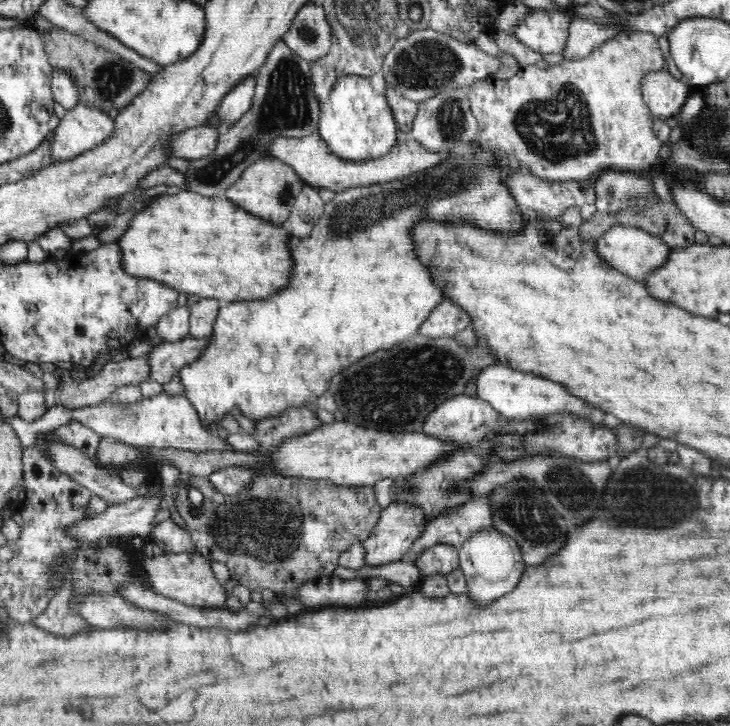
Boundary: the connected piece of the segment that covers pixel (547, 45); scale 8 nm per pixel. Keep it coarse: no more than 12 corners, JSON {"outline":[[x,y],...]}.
{"outline":[[531,10],[512,35],[541,55],[562,53],[567,13]]}

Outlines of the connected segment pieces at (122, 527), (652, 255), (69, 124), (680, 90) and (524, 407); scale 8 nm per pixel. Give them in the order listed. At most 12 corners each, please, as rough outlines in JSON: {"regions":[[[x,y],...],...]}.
{"regions":[[[163,488],[110,504],[66,533],[87,546],[100,538],[149,538]],[[612,226],[596,251],[613,269],[642,281],[672,248],[634,226]],[[78,104],[50,142],[53,162],[73,159],[114,132],[108,111]],[[652,70],[642,96],[657,119],[680,113],[693,92],[666,70]],[[507,365],[476,376],[476,394],[508,419],[576,415],[614,426],[564,385]]]}

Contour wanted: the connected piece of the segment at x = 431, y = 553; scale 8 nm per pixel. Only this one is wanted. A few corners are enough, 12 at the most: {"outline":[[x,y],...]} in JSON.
{"outline":[[428,547],[414,564],[424,577],[460,567],[458,549]]}

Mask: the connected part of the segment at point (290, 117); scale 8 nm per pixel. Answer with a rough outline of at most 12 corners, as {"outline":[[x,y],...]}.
{"outline":[[282,40],[187,190],[224,197],[270,139],[318,130],[310,62]]}

